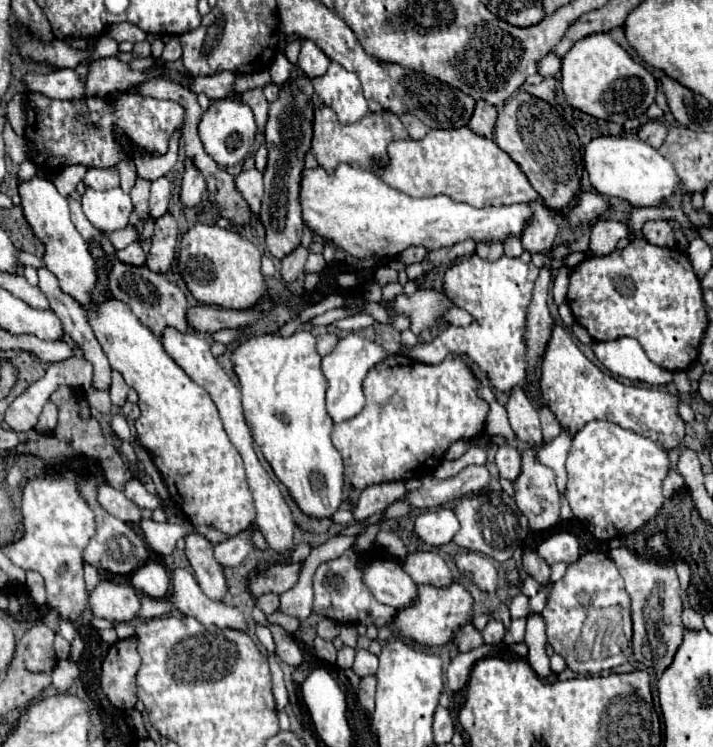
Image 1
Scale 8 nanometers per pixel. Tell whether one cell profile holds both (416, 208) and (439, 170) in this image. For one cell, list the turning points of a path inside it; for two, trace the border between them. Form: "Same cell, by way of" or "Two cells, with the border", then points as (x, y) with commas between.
Two cells, with the border (372, 170), (383, 183), (414, 198), (433, 198), (439, 195), (446, 195), (454, 202), (466, 203), (471, 207), (478, 207), (479, 209), (511, 205)

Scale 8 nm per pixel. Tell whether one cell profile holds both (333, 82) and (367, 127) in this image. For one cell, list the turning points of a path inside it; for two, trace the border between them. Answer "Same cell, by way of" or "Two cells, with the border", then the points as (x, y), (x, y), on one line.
Two cells, with the border (321, 104), (330, 107), (336, 113), (338, 120), (344, 124), (356, 123), (369, 112)

